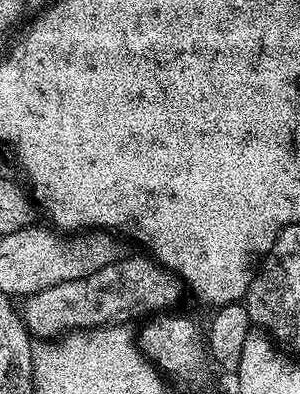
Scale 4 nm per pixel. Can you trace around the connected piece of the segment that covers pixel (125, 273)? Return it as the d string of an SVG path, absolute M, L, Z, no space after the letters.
M146 254L130 255L113 265L105 265L105 269L97 269L97 273L89 273L89 277L65 281L36 295L26 296L24 303L27 304L21 307L21 314L28 332L43 341L68 329L118 327L130 324L130 319L139 319L150 311L175 307L182 301L185 283L175 271Z

